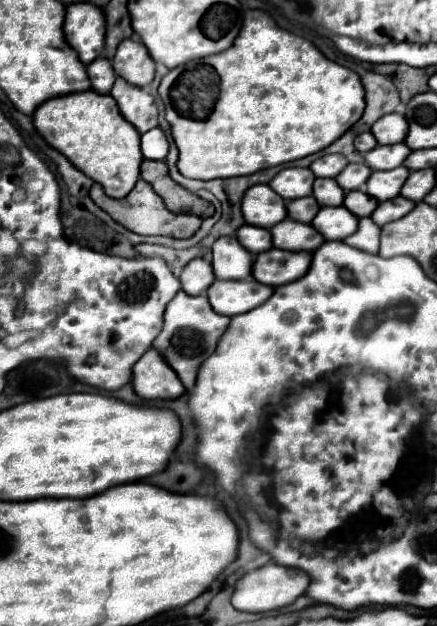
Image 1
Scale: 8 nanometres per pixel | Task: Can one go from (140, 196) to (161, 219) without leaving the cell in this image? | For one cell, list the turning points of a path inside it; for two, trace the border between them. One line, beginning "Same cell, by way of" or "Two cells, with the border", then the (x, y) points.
Same cell, by way of (150, 206)

